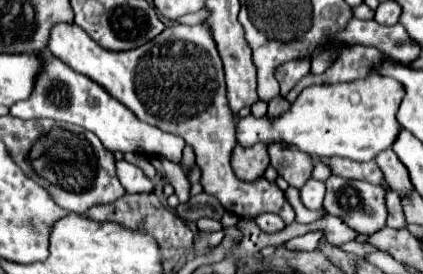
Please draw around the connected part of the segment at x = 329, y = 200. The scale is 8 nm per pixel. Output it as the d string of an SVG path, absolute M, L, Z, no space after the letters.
M330 176L326 180L324 208L326 208L326 212L342 218L358 234L370 236L386 226L386 218L388 218L386 188L376 186L372 182L364 182L364 180L348 180L348 178L340 178L340 176Z

